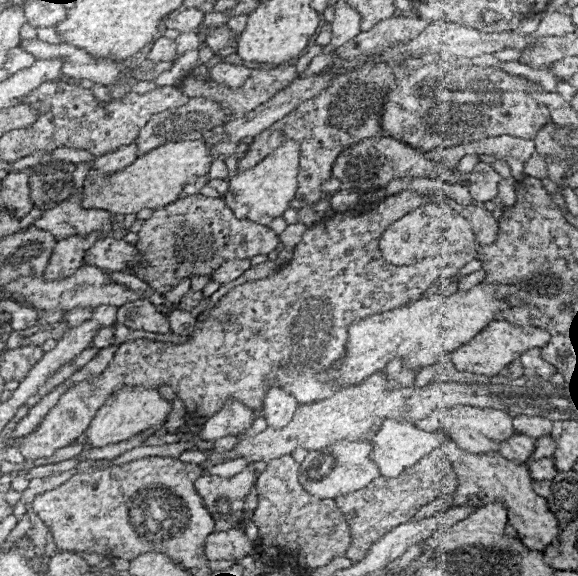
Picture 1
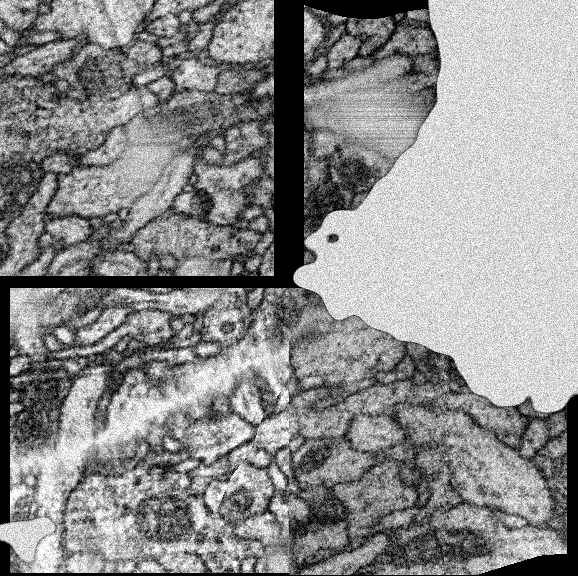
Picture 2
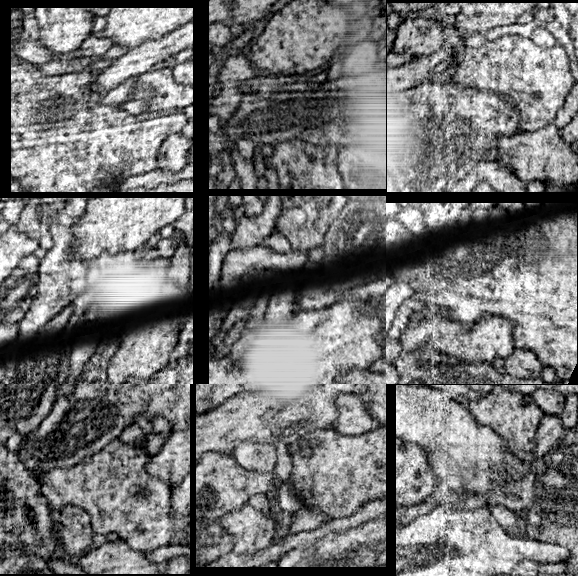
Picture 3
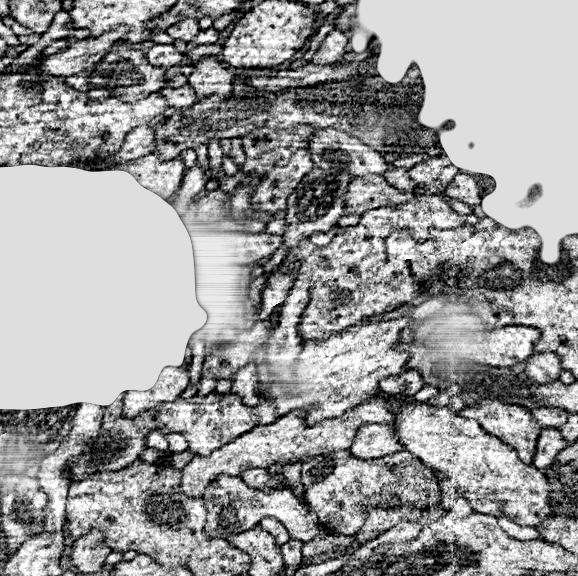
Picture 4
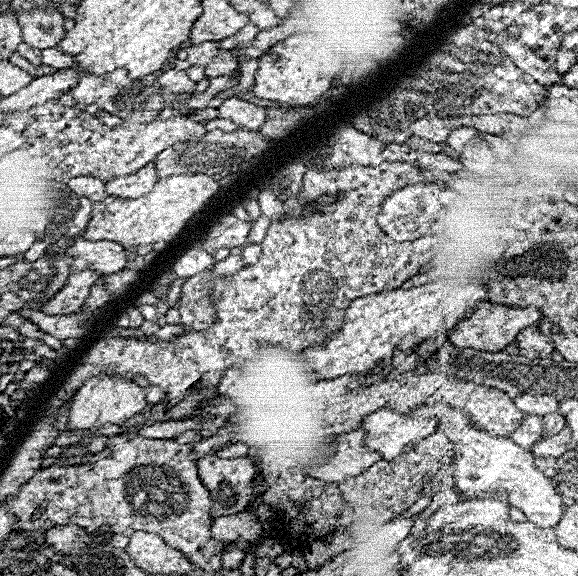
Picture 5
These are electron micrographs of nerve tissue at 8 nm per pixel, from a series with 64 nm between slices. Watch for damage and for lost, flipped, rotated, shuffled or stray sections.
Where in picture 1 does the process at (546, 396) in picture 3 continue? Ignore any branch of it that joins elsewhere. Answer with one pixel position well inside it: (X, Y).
(536, 427)

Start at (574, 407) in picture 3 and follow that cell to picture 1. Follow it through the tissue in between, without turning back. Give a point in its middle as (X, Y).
(545, 448)

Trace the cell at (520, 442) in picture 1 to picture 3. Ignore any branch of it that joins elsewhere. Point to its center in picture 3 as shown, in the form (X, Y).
(551, 431)

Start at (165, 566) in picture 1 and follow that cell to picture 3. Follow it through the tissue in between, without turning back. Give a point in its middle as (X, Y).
(117, 561)

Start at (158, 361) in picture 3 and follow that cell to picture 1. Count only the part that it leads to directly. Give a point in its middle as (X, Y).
(127, 412)

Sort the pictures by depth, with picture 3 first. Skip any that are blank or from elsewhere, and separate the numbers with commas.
3, 4, 2, 5, 1

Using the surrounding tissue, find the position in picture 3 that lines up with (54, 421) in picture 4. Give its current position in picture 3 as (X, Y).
(31, 392)

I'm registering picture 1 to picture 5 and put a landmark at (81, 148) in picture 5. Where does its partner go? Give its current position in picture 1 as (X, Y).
(78, 123)

